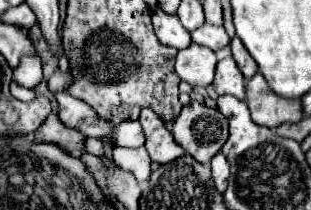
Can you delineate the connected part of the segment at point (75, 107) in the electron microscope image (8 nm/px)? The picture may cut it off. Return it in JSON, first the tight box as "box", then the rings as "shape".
{"box":[54,92,114,146],"shape":[[[54,92],[54,98],[58,102],[58,118],[62,120],[64,126],[68,128],[76,128],[80,130],[84,136],[92,136],[92,138],[106,138],[112,146],[112,130],[114,126],[102,118],[98,118],[98,114],[86,106],[86,102],[66,94],[66,92]]]}

